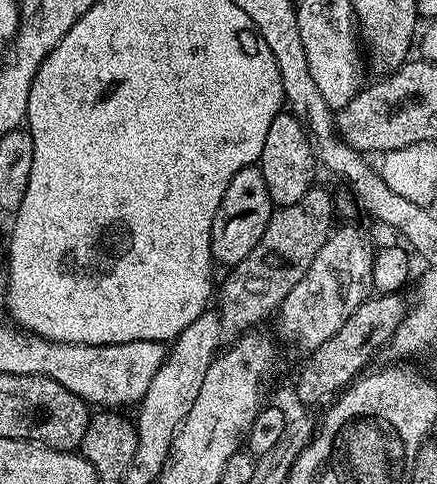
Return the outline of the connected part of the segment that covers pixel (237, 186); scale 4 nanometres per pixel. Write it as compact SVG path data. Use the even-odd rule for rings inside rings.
M255 164L240 168L232 180L228 180L228 188L224 188L224 196L220 196L220 208L216 208L216 216L210 229L210 256L215 263L223 262L226 268L240 264L252 248L256 248L260 236L264 236L264 228L268 228L268 220L274 215L276 207L270 199L268 184L264 184L264 172L261 165Z

